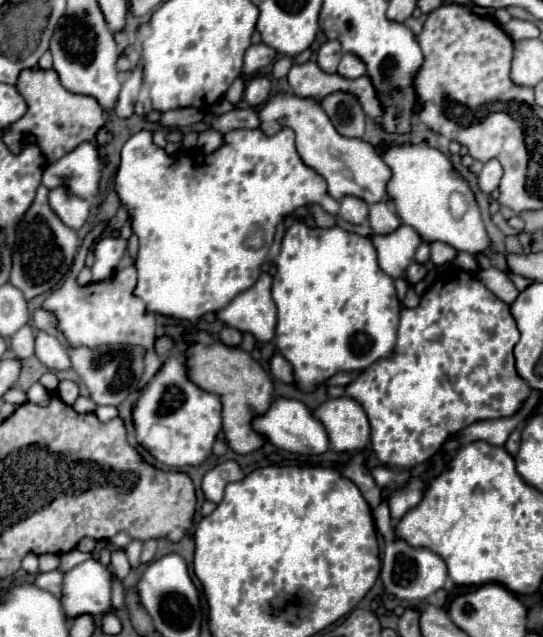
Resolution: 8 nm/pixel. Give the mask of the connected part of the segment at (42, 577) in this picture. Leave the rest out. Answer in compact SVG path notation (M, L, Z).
M55 569L55 571L49 571L49 573L39 573L37 579L35 579L35 585L53 593L55 597L61 597L61 585L63 585L63 571Z

